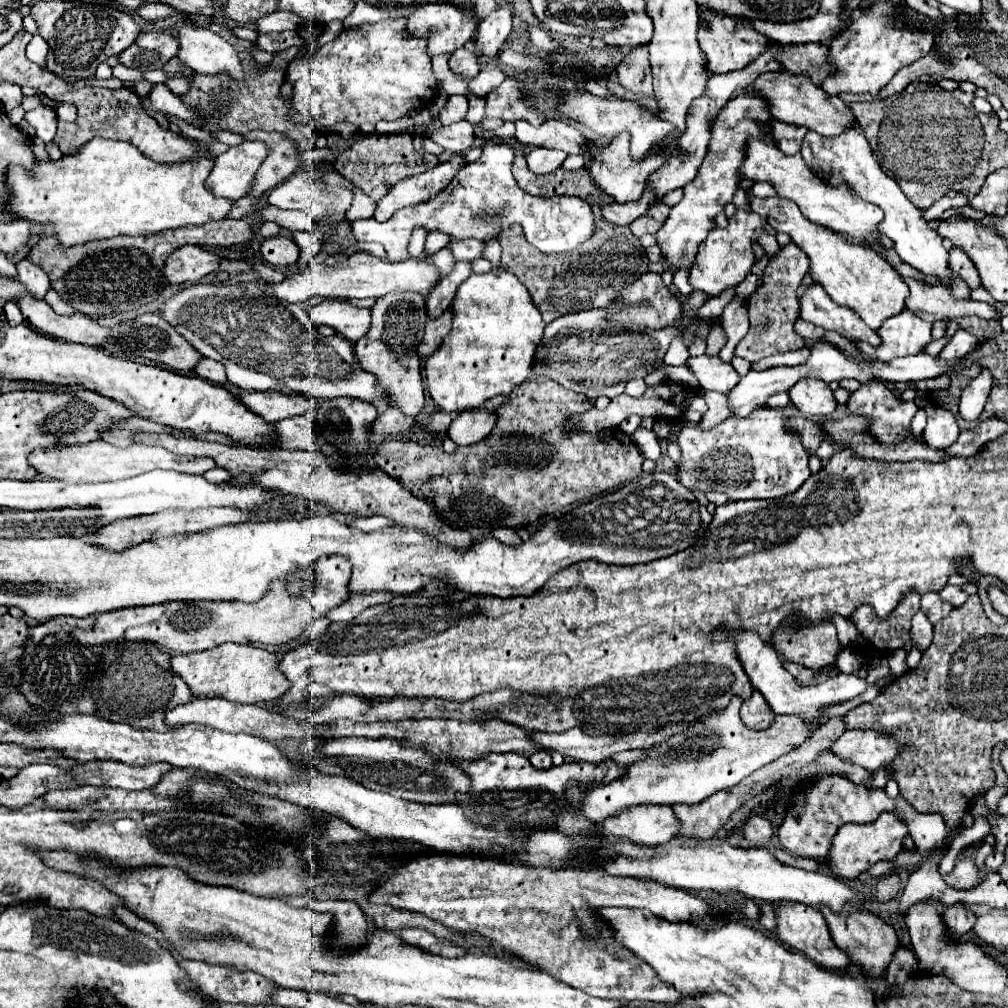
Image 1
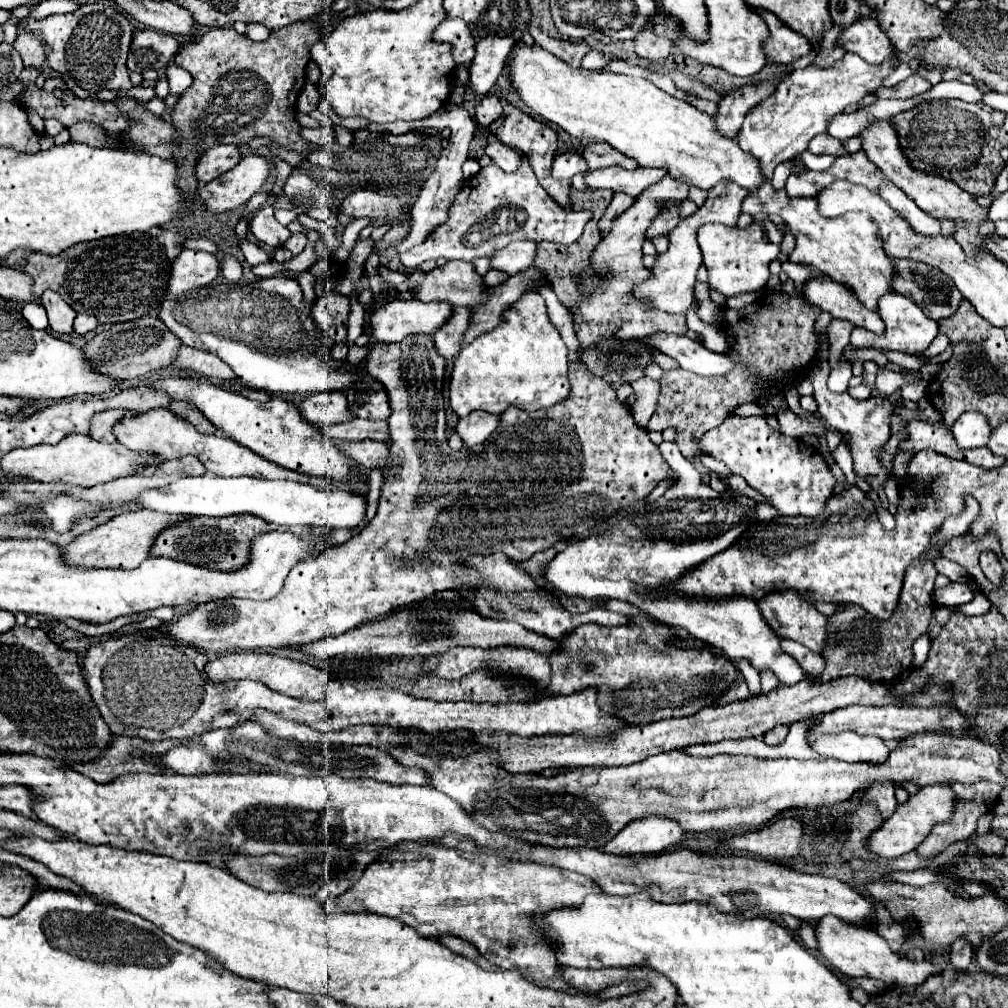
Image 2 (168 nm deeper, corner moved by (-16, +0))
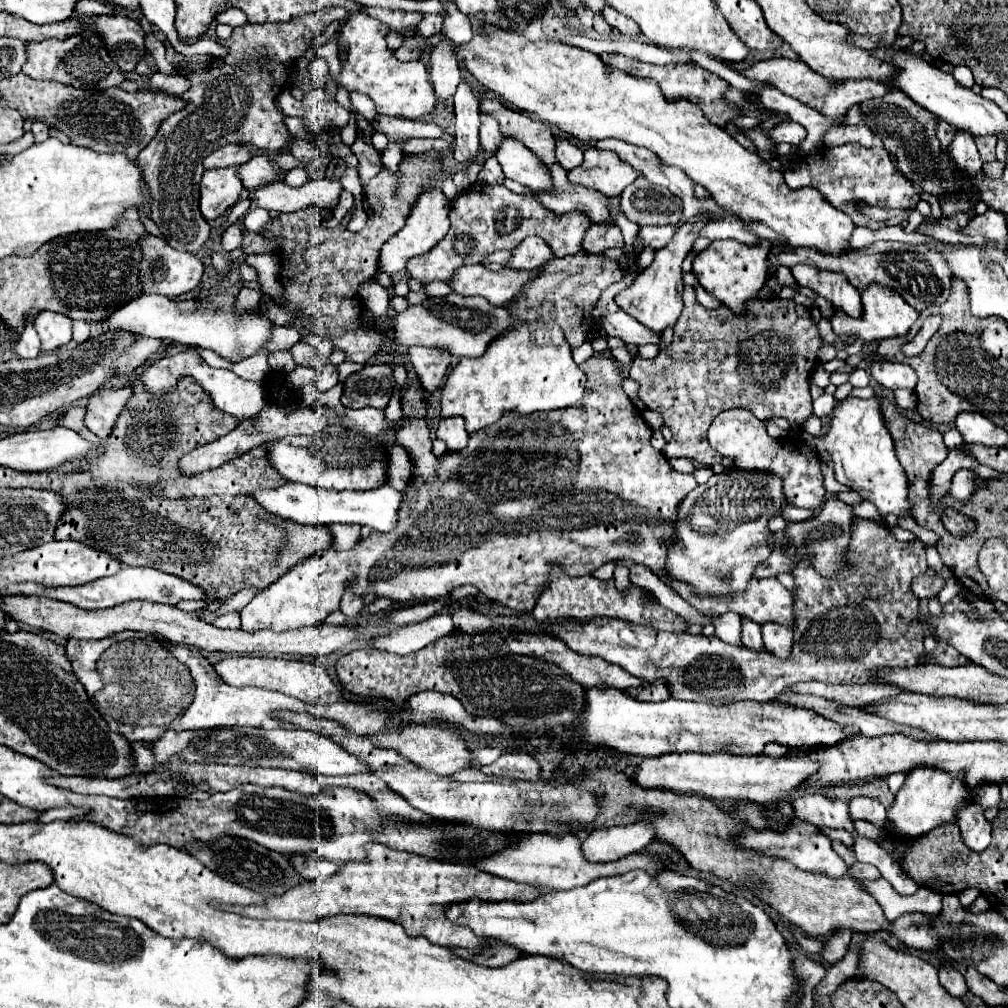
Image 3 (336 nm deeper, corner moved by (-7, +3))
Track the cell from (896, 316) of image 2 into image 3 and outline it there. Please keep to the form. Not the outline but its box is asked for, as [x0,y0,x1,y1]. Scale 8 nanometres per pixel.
[831,284,917,342]

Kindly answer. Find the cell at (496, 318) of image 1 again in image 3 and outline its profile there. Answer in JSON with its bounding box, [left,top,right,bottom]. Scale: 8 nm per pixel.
[441,322,587,434]

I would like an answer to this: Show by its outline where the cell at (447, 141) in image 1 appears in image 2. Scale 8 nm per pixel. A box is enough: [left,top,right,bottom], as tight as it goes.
[484,141,520,171]

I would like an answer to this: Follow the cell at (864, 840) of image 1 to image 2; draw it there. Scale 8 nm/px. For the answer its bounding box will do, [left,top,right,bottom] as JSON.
[864,783,956,859]

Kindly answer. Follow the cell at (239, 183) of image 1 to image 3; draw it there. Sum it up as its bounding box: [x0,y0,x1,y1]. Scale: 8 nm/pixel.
[199,168,243,220]

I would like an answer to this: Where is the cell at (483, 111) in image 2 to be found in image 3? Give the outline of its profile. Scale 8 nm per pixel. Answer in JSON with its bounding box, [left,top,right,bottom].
[481,114,503,156]

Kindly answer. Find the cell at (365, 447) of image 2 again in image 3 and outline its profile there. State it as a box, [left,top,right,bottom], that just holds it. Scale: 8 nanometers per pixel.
[387,446,415,492]

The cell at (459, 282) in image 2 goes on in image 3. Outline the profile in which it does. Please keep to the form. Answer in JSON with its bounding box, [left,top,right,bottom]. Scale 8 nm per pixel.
[451,264,537,306]

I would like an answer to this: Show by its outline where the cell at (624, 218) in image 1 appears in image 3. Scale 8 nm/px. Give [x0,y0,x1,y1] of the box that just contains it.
[583,224,623,252]

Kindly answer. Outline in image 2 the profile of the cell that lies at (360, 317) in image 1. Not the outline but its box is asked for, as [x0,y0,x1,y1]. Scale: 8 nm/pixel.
[368,299,452,343]

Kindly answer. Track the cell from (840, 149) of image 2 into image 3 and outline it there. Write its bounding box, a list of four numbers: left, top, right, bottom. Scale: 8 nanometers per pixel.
[771,120,807,146]

